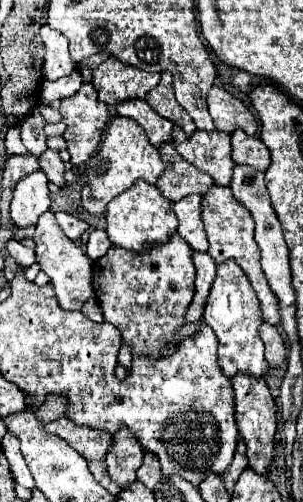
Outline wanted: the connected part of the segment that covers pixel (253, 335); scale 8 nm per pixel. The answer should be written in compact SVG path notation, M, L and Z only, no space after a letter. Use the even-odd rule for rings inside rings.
M225 262L217 266L217 278L211 286L211 294L207 298L203 320L211 326L219 340L219 366L223 366L223 374L233 378L235 374L249 374L255 378L263 378L269 370L269 364L263 356L263 342L259 338L259 300L247 282L247 276L235 262Z

